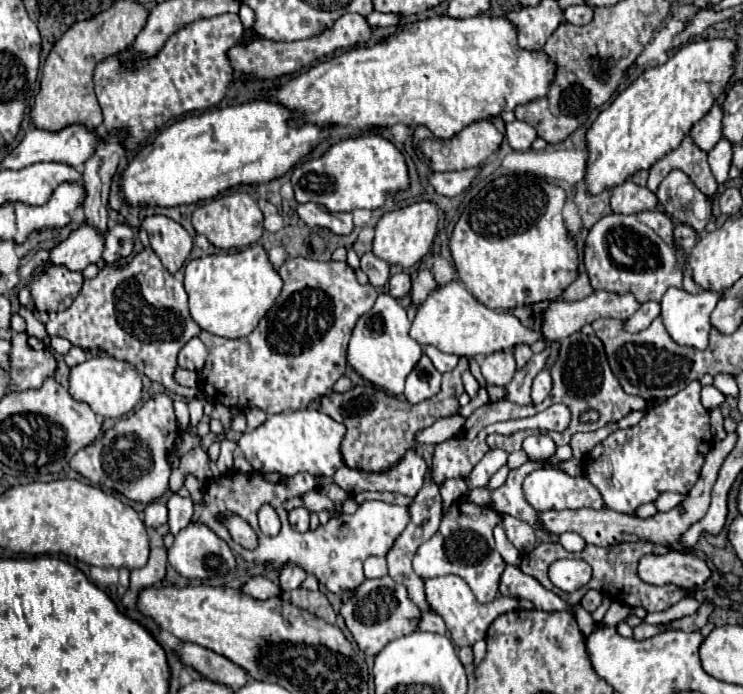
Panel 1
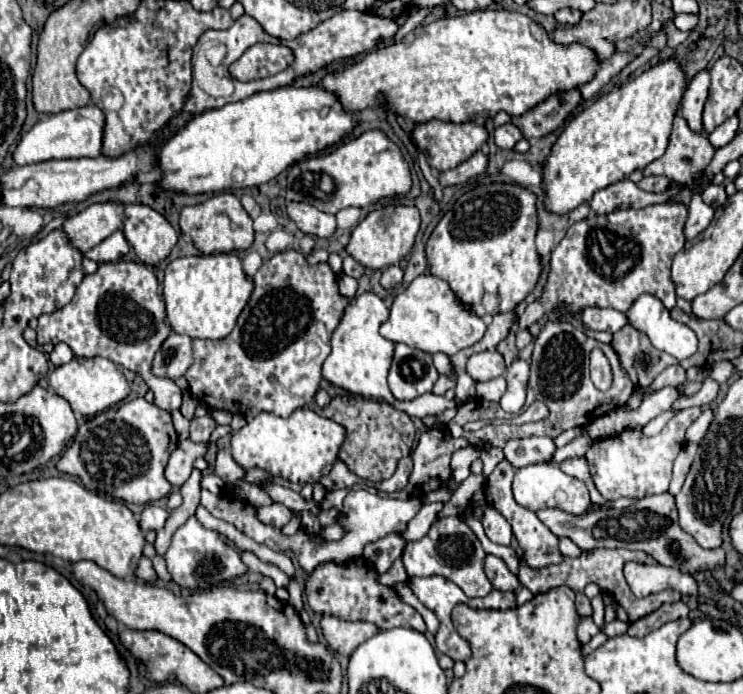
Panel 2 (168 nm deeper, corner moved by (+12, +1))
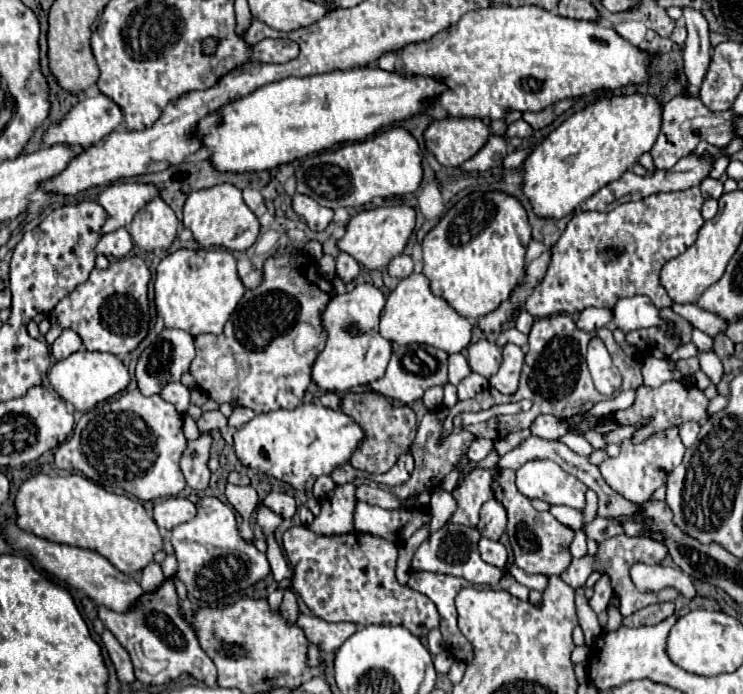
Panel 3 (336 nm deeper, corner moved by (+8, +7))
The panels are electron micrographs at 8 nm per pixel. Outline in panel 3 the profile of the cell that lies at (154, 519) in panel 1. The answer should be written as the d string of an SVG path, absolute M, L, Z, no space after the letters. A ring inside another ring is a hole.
M182 496L154 502L152 514L154 514L154 522L162 530L172 530L178 524L184 524L196 516L192 502L188 498L182 498Z

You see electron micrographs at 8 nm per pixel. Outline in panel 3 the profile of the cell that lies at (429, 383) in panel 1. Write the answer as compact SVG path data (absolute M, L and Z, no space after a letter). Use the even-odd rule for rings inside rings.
M392 344L392 358L386 368L384 378L378 378L376 382L368 384L374 392L400 400L402 404L410 404L414 400L420 400L422 394L432 386L444 386L448 382L448 354L444 350L438 350L428 344Z

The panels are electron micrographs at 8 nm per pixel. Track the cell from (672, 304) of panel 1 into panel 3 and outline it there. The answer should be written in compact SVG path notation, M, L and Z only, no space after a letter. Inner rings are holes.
M648 296L620 298L620 302L616 302L616 306L612 308L612 320L614 326L620 328L624 334L650 326L660 326L662 330L666 330L666 334L674 334L672 324L664 322L658 316L658 308L650 302Z

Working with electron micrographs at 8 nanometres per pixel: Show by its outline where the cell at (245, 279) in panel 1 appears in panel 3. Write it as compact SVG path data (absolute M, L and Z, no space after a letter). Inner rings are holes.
M180 248L162 258L156 268L154 278L156 314L164 320L166 328L178 328L192 336L204 332L220 334L244 292L246 288L236 272L236 260L228 250Z

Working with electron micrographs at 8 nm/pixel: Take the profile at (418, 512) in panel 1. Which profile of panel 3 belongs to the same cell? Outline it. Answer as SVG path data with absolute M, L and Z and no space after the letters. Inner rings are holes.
M438 628L428 634L428 650L430 650L432 656L436 656L436 654L440 654L444 650L444 646L442 646L442 634L440 634Z

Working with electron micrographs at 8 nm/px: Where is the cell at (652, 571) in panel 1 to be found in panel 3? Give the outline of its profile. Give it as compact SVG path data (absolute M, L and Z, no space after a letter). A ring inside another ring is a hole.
M636 564L630 570L632 582L640 592L658 592L662 588L676 588L682 596L686 598L694 598L696 596L696 588L690 580L688 574L684 574L678 568L670 568L670 566L644 566L644 564Z

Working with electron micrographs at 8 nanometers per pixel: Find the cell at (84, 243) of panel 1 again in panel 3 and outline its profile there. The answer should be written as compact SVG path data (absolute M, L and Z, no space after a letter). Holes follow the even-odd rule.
M120 182L120 184L108 186L98 196L98 204L102 204L108 212L108 220L102 226L102 234L128 226L134 214L140 208L144 208L152 198L158 198L158 196L160 196L160 188L156 184Z

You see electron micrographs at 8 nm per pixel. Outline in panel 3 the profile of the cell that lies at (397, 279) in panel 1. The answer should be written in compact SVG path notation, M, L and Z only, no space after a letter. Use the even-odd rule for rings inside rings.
M406 254L396 256L396 258L388 264L390 276L394 276L394 278L398 278L398 280L406 278L408 274L412 274L412 270L414 270L414 262L412 262L412 258L406 256Z

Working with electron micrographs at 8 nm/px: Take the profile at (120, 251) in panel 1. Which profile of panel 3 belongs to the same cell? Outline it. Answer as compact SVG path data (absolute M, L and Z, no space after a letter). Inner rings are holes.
M118 228L110 234L104 234L96 246L96 254L112 256L112 258L124 258L132 250L132 238L126 228Z

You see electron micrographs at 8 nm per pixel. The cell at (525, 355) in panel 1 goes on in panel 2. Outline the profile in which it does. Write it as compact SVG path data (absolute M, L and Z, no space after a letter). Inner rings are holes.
M666 202L642 210L616 210L604 216L590 214L586 220L572 224L552 252L552 270L544 294L520 316L516 332L526 330L538 318L552 312L558 302L566 302L574 310L598 306L626 312L638 296L654 294L666 308L674 308L676 292L670 266L674 254L686 244L682 234L686 216L688 210L682 202Z

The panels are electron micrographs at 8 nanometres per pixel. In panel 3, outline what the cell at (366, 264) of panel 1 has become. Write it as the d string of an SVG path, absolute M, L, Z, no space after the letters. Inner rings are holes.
M340 252L338 258L336 258L336 276L342 280L342 282L352 282L356 278L356 274L360 272L360 266L358 262L350 256L350 254L344 254Z

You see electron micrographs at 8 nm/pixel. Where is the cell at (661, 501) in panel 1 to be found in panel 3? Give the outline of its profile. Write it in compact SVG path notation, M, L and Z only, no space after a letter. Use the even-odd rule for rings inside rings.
M552 506L548 510L556 520L560 520L562 524L570 526L572 530L580 530L582 528L582 512L580 510L574 510L574 508L568 508L568 506Z

